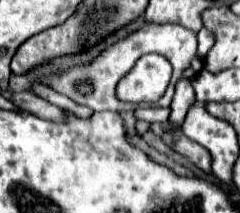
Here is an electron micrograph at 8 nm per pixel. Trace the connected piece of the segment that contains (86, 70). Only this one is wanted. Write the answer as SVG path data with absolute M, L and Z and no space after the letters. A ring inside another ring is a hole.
M145 21L141 29L133 31L125 39L119 39L117 43L109 45L107 49L103 49L99 53L99 57L95 57L91 63L87 63L87 65L75 65L75 67L63 71L63 73L55 73L55 75L41 77L39 81L43 85L51 87L53 91L67 95L77 105L85 105L85 107L89 107L93 111L105 111L107 109L107 111L117 111L119 113L119 111L125 111L123 109L125 103L117 101L117 97L115 97L115 85L117 85L117 81L137 63L137 59L141 55L159 53L163 57L167 57L171 61L171 65L173 65L171 83L169 83L165 95L159 99L159 107L169 107L171 105L171 99L173 99L173 93L175 93L175 83L179 79L183 79L183 77L189 77L191 79L191 77L199 75L201 69L203 69L203 57L197 53L197 33L195 31L177 31L177 29L187 29L187 27L179 27L175 23L163 23L163 25L159 25L159 23L147 23ZM81 79L91 79L93 81L93 87L95 87L93 95L81 97L81 95L77 95L73 91L73 83L81 81Z

